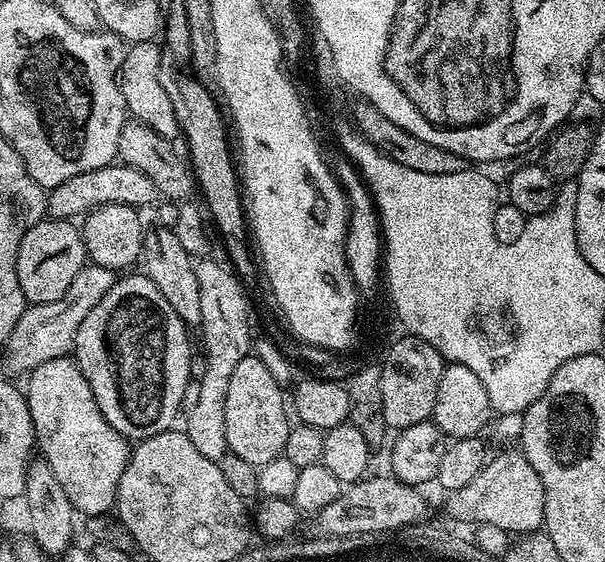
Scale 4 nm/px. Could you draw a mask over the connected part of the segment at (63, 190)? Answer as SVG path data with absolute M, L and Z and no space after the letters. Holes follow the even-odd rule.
M111 164L92 172L80 173L72 176L62 184L47 193L47 215L54 219L66 221L76 220L90 213L96 207L106 206L108 203L122 203L135 208L149 207L158 193L153 181L140 170L123 164ZM79 216L79 218L77 218Z

